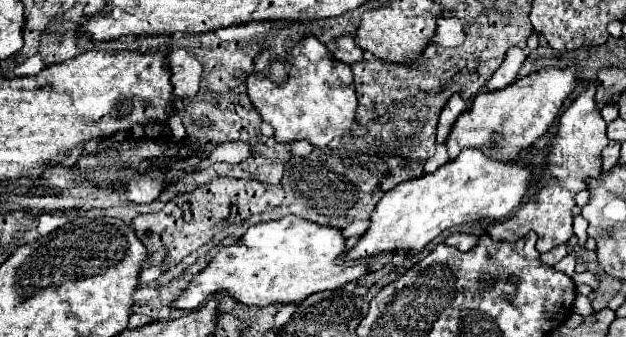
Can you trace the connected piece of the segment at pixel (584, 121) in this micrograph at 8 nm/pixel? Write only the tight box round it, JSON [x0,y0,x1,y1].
[489,83,607,253]

